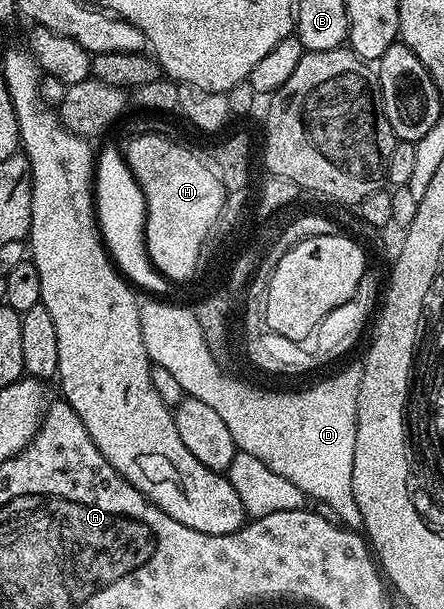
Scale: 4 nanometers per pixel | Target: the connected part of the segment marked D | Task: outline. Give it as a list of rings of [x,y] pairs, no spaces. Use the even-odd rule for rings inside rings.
[[[150,300],[140,307],[140,323],[142,324],[142,340],[146,344],[146,352],[153,363],[166,368],[182,384],[185,395],[194,400],[202,400],[202,404],[210,404],[218,416],[230,430],[236,442],[237,451],[258,456],[266,468],[278,472],[278,476],[286,476],[290,484],[298,484],[302,492],[313,503],[325,502],[334,508],[336,518],[349,530],[359,531],[362,527],[362,512],[358,512],[358,500],[354,500],[354,440],[356,439],[356,413],[358,412],[358,396],[364,375],[363,365],[356,364],[301,394],[279,394],[276,390],[259,390],[256,386],[247,386],[236,378],[224,374],[225,367],[214,360],[210,348],[206,344],[206,336],[202,336],[202,328],[198,328],[195,309],[175,306],[166,300]]]

